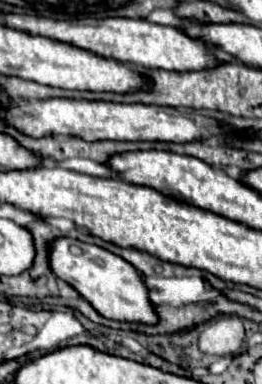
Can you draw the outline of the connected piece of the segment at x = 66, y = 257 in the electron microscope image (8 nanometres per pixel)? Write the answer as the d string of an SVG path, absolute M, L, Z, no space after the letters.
M60 237L48 245L48 263L54 275L72 285L100 315L116 321L138 321L156 323L158 317L148 299L148 289L140 279L138 271L122 257L78 239Z

